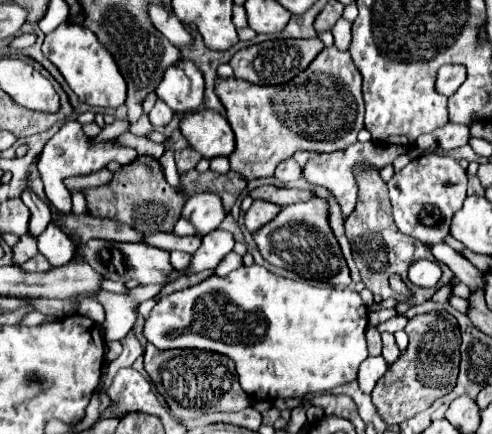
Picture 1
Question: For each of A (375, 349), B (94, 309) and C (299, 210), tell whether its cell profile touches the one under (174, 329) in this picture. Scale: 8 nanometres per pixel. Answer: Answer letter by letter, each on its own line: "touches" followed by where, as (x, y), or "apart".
A: touches (366, 340)
B: apart
C: touches (324, 285)

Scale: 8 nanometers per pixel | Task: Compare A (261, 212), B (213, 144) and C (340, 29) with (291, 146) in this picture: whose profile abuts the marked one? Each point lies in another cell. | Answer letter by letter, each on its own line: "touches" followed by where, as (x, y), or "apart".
A: apart
B: touches (233, 133)
C: touches (339, 48)

